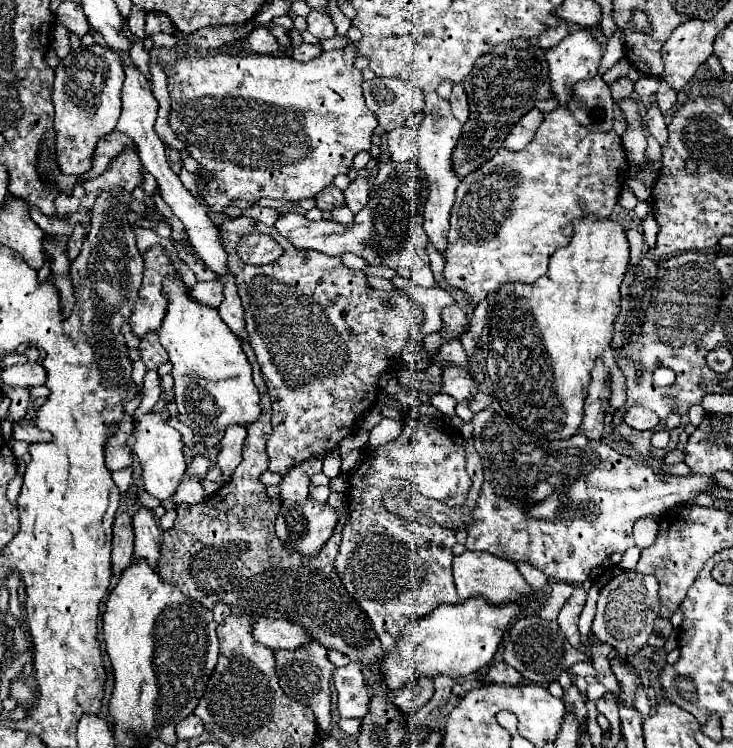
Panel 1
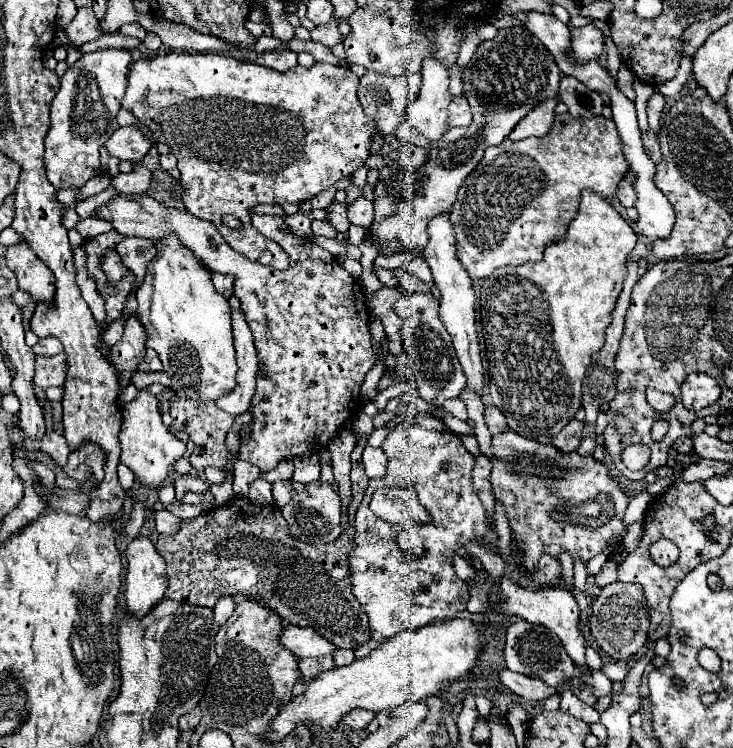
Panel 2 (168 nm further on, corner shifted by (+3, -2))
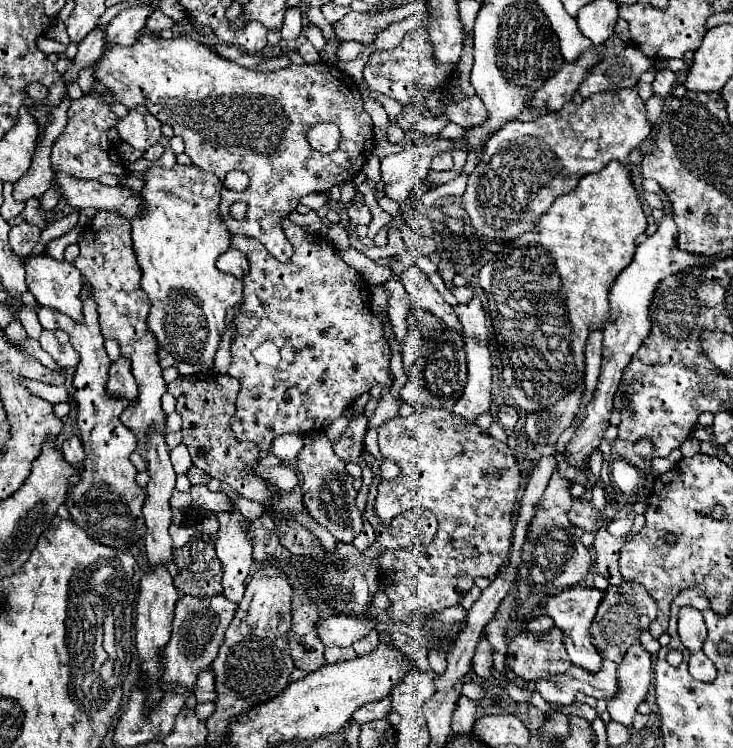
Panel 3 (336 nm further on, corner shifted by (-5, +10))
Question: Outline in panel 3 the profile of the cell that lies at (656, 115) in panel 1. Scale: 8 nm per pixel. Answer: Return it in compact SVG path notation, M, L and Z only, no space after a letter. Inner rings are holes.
M659 70L657 76L655 76L655 82L651 84L653 94L659 96L659 98L665 98L665 96L671 92L671 88L673 88L675 78L677 78L677 76L675 76L671 70Z

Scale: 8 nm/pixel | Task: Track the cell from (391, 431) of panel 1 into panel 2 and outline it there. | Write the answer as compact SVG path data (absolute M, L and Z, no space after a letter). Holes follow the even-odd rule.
M367 446L365 452L363 452L363 468L365 468L365 474L369 478L385 478L385 470L387 470L387 456L381 448L373 448L373 446Z

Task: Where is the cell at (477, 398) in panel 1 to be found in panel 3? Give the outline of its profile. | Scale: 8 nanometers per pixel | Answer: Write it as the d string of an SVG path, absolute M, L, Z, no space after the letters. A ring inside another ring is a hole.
M501 406L501 408L497 410L495 418L497 418L497 422L499 422L505 430L513 430L515 424L517 424L517 420L519 420L519 412L517 412L517 408L513 408L513 406Z

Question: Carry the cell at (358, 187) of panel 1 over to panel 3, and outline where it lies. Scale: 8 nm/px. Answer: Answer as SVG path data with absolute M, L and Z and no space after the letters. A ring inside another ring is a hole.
M353 202L349 206L349 218L353 224L369 224L371 222L371 210L365 202Z

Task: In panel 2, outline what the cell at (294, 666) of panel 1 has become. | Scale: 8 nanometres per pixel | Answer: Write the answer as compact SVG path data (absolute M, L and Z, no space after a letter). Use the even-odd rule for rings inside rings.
M325 656L325 658L301 658L299 660L299 670L301 670L301 678L305 682L315 680L321 672L333 668L333 656Z

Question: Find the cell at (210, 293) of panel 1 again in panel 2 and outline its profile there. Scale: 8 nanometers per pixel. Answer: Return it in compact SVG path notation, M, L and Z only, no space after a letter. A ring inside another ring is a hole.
M213 272L213 284L215 284L215 290L219 294L223 294L225 298L231 298L233 296L233 276L231 274Z

